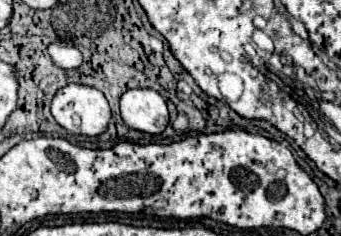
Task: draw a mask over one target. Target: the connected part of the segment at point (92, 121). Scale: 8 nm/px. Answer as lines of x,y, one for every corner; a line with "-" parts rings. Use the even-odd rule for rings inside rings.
66,85
52,101
52,115
72,135
98,137
108,129
112,111
102,91
86,85

